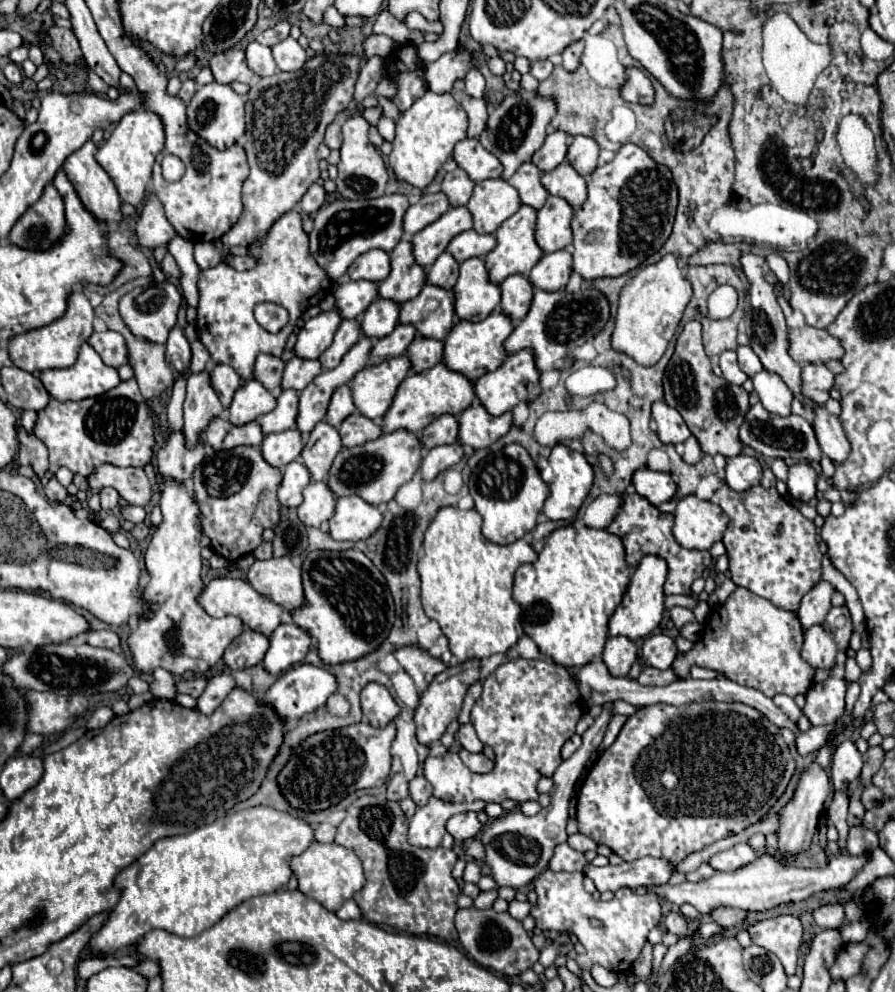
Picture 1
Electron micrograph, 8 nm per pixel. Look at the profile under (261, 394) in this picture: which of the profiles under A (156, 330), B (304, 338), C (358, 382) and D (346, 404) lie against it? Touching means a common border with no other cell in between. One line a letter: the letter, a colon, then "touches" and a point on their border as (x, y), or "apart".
A: apart
B: apart
C: apart
D: apart

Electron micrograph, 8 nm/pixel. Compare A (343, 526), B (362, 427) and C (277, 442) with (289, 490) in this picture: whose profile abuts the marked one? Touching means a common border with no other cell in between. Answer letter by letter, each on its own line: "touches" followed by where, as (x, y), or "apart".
A: apart
B: apart
C: touches (289, 463)

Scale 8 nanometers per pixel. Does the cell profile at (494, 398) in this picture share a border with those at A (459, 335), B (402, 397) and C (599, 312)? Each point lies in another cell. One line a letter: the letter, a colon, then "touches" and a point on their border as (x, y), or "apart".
A: touches (491, 371)
B: touches (473, 391)
C: touches (532, 355)

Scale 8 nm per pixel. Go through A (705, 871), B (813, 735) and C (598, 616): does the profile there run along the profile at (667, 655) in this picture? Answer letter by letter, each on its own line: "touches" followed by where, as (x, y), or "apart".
A: apart
B: apart
C: apart

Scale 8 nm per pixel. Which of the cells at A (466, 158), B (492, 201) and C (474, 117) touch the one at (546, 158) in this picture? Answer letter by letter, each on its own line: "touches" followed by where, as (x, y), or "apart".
A: apart
B: apart
C: apart

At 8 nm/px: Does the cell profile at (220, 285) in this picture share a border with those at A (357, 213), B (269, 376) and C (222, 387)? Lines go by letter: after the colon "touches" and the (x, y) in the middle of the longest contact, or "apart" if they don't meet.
A: touches (317, 262)
B: touches (261, 353)
C: touches (231, 366)

